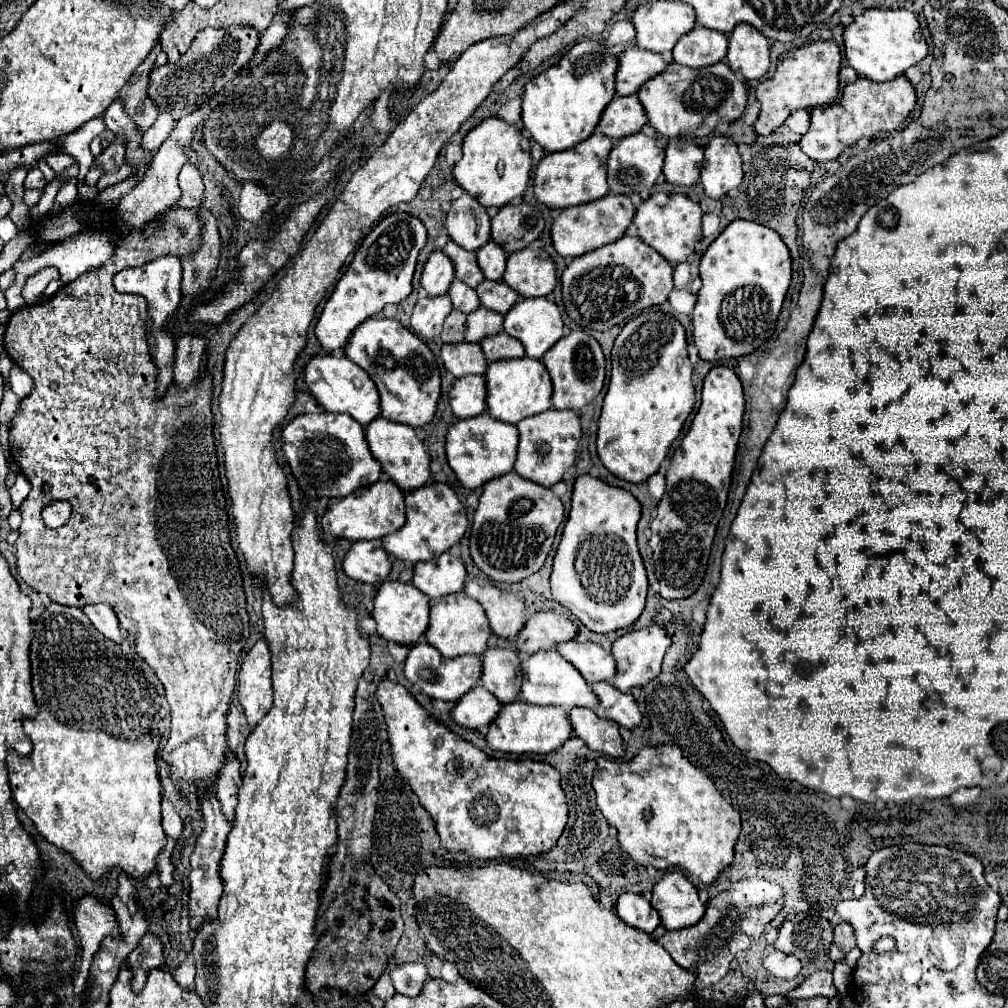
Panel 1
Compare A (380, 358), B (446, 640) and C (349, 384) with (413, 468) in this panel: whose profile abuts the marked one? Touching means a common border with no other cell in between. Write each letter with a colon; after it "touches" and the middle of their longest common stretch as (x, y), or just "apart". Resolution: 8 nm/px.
A: touches (397, 422)
B: apart
C: touches (371, 420)

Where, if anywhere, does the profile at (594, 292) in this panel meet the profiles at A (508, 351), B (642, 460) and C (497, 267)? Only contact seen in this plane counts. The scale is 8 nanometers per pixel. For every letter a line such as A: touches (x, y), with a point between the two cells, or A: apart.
A: apart
B: touches (644, 310)
C: apart

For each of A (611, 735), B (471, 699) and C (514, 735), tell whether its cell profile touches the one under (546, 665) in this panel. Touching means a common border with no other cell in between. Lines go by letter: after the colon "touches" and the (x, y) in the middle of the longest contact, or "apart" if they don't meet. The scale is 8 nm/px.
A: touches (581, 706)
B: apart
C: touches (543, 705)

